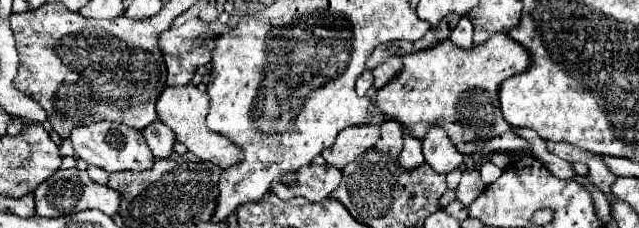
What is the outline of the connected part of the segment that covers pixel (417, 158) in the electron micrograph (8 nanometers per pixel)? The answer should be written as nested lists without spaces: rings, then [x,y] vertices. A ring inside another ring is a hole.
[[[407,130],[407,134],[403,134],[403,150],[399,154],[399,162],[403,164],[405,170],[413,170],[415,166],[423,164],[423,154],[421,154],[421,142]]]

